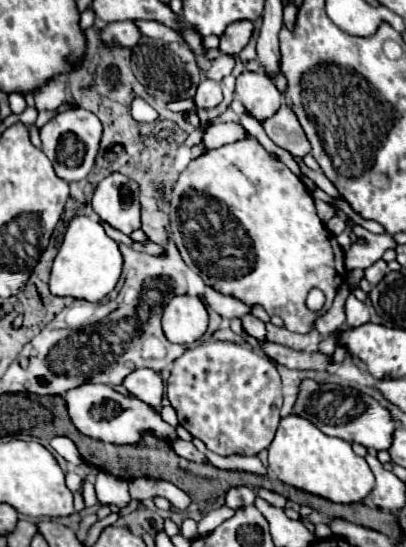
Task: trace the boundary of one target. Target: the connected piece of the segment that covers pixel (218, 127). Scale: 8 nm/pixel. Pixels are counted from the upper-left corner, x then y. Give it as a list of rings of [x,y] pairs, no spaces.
[[[214,123],[214,125],[210,125],[210,129],[204,135],[204,143],[210,149],[216,149],[226,143],[242,141],[246,137],[248,137],[248,133],[240,123]]]

